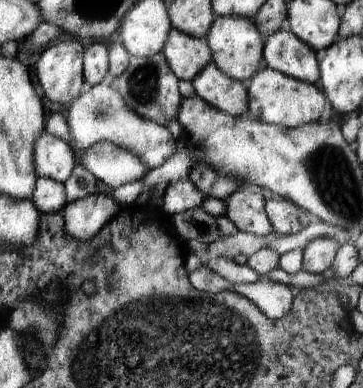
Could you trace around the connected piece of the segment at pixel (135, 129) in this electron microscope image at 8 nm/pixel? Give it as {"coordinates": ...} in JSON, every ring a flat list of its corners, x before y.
{"coordinates":[[109,79,92,86,88,92,81,94,68,106,67,122,76,151,82,152,97,142,110,142,138,156,148,171,164,164,176,152,177,139,168,128,142,118,132,108,128,108,122,94,111,86]]}

